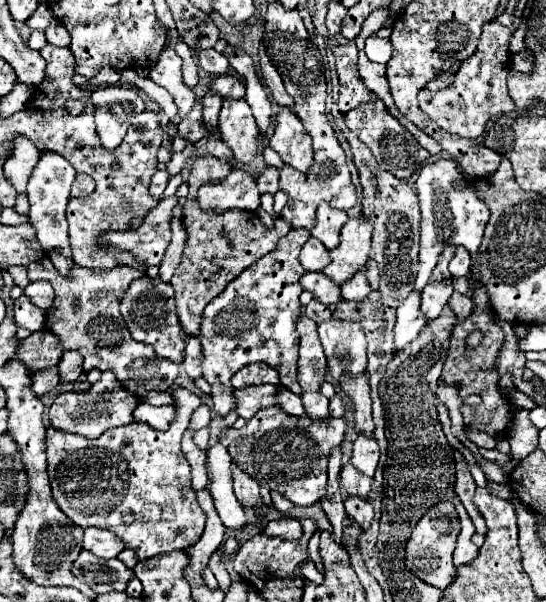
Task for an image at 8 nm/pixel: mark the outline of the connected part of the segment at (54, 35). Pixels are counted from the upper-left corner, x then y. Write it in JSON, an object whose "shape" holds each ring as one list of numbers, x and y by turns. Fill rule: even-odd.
{"shape":[[52,18,50,26,46,28,46,40,54,46,70,46,70,34,56,18]]}

